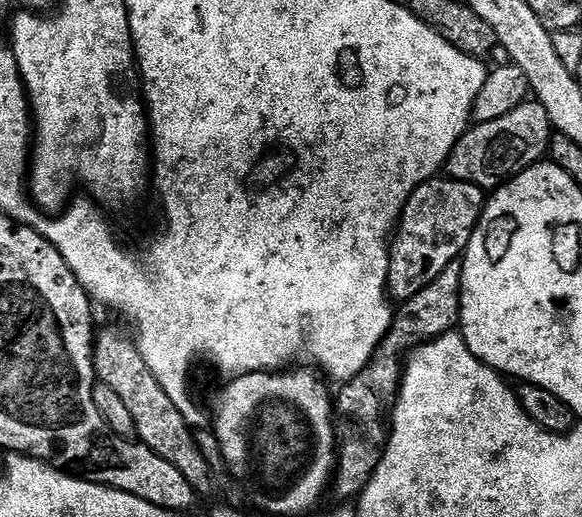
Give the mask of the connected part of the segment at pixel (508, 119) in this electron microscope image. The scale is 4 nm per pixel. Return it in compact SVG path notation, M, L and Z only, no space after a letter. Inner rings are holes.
M527 99L516 111L492 123L474 123L452 147L444 166L445 176L454 181L472 183L484 191L493 191L528 167L539 164L547 156L552 130L548 111L540 102Z

